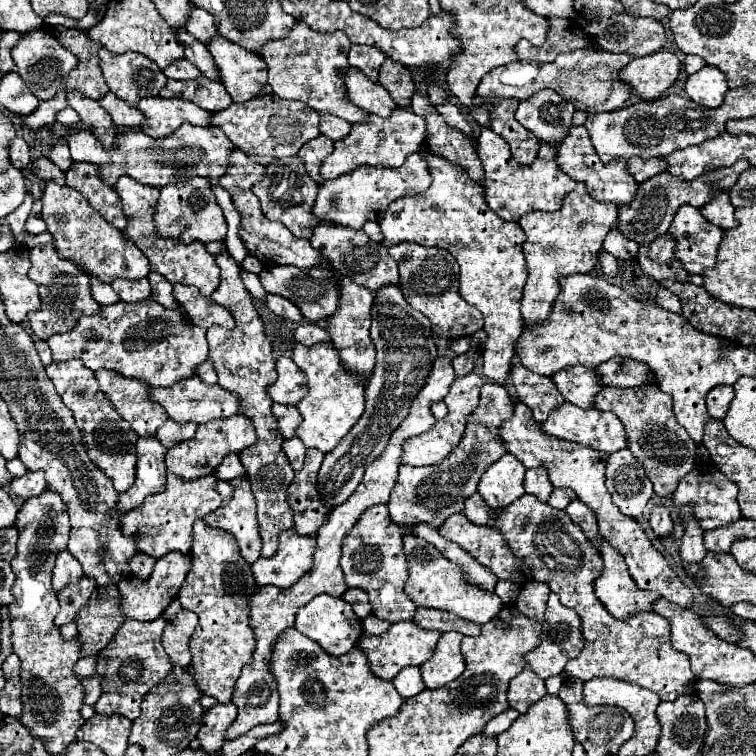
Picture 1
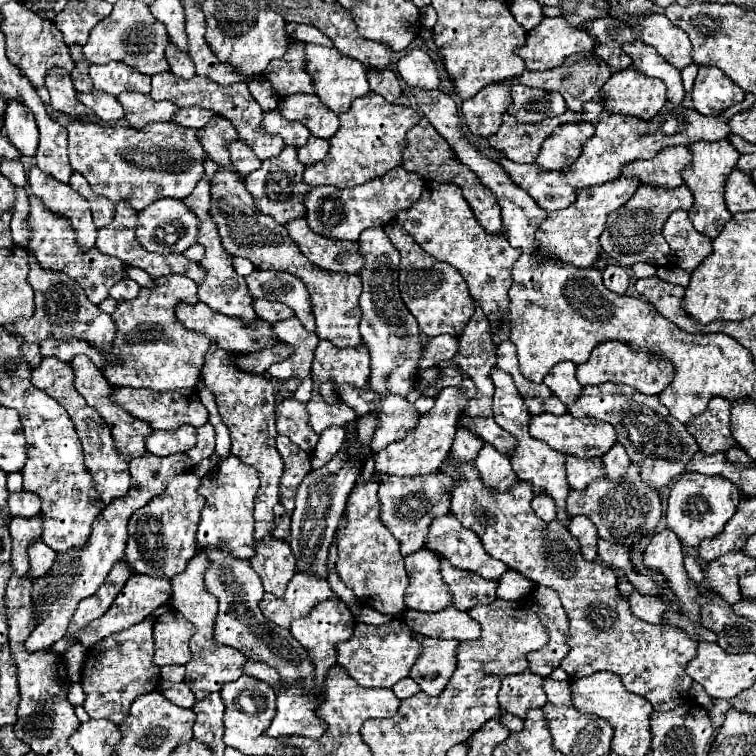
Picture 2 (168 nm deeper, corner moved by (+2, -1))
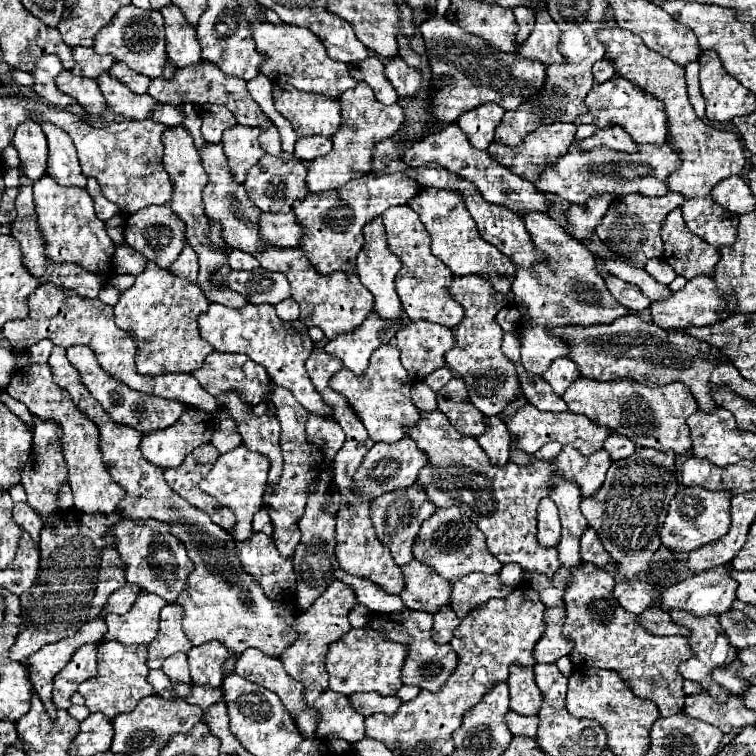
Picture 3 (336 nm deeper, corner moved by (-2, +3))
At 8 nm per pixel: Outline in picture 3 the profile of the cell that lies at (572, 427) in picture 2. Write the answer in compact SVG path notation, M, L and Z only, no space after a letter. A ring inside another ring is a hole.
M525 404L521 408L517 408L517 412L513 416L507 416L505 420L511 436L515 438L513 448L523 450L525 454L533 456L543 444L547 444L549 440L555 440L559 444L569 444L575 450L579 450L581 454L589 456L595 450L599 450L603 446L603 440L607 438L607 430L603 426L595 426L589 418L585 418L583 414L573 414L573 412L541 412L539 408L535 408L533 404Z

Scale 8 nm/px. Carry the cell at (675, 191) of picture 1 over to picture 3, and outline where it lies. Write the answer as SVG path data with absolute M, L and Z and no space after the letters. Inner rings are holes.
M667 192L661 198L643 198L641 194L629 194L629 196L619 196L611 202L609 210L605 212L601 224L595 228L595 234L603 244L609 246L615 254L621 258L629 260L631 264L643 268L647 260L651 258L661 258L663 250L663 240L659 238L659 226L663 224L663 218L673 210L683 204L683 196L675 192Z

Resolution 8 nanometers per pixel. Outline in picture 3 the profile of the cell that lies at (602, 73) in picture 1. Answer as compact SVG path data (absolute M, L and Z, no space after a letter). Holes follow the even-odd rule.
M483 104L457 118L457 126L467 134L471 146L485 150L493 142L493 132L501 122L503 108L497 104Z

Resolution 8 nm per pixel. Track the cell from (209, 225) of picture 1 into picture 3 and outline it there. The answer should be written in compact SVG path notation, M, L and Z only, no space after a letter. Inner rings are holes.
M147 206L135 214L131 214L127 218L127 226L125 226L125 242L135 248L137 252L141 252L147 260L155 262L159 268L169 268L177 256L181 254L183 246L185 246L185 238L183 238L183 220L175 218L175 214L171 214L169 206Z

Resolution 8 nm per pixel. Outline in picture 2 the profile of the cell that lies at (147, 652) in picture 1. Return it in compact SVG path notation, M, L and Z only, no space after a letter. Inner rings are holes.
M145 618L143 622L111 634L103 640L99 640L95 646L89 648L85 668L83 668L83 690L87 694L87 700L83 702L85 712L95 720L111 720L115 724L121 724L133 700L141 694L147 694L159 686L161 680L161 668L153 664L153 652L155 652L155 640L153 640L153 620Z

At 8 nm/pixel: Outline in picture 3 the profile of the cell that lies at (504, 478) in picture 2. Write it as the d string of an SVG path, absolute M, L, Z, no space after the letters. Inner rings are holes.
M491 416L483 420L487 430L477 438L479 446L487 452L487 456L491 458L491 462L495 466L505 466L509 460L509 442L511 442L511 434L505 426L505 422L499 416Z

